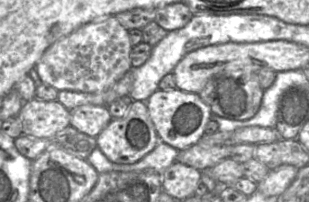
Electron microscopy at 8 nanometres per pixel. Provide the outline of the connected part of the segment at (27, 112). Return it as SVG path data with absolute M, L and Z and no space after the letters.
M34 97L23 103L17 117L22 125L22 133L32 139L53 137L70 125L70 111L57 100L44 101Z

